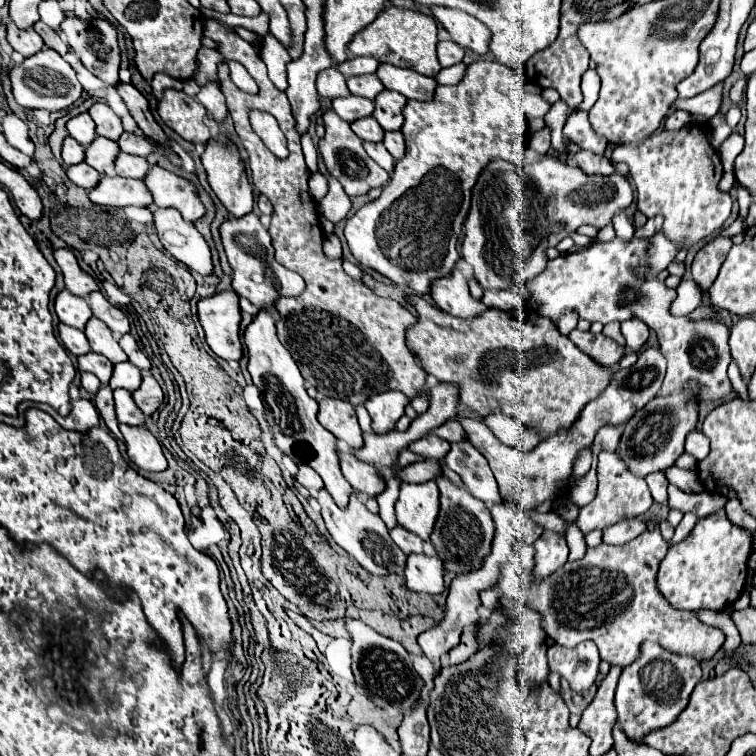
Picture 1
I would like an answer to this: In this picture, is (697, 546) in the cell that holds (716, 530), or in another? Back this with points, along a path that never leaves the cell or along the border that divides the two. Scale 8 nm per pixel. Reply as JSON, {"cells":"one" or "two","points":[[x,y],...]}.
{"cells":"one","points":[[703,535]]}

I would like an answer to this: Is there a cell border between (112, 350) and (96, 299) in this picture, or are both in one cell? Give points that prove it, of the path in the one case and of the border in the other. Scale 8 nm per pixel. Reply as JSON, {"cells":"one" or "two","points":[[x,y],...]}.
{"cells":"two","points":[[93,316],[100,319],[100,321],[106,323],[106,325],[110,328],[110,331],[112,331],[112,333],[116,337],[118,337]]}

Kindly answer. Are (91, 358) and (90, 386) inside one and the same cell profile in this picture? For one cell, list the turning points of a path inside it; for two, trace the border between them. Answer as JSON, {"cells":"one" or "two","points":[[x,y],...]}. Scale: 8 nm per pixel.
{"cells":"two","points":[[82,372],[93,373],[94,375],[96,375],[96,377],[98,377],[98,379],[100,379],[102,385]]}

